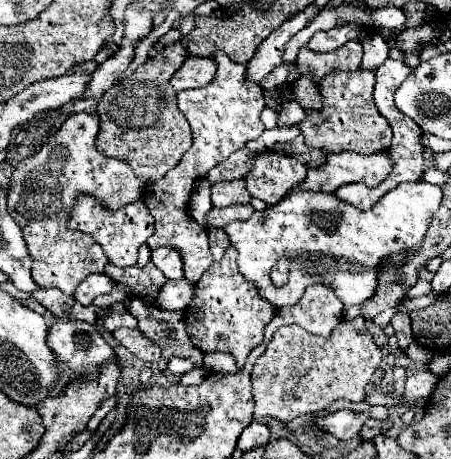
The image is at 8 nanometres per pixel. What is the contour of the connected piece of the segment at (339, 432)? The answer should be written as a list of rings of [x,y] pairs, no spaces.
[[[372,407],[366,413],[354,413],[354,411],[336,411],[334,415],[328,415],[324,419],[318,421],[318,427],[322,427],[322,431],[338,437],[338,439],[352,439],[360,433],[362,425],[366,419],[386,419],[388,417],[388,409],[386,407]]]

